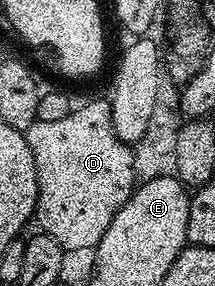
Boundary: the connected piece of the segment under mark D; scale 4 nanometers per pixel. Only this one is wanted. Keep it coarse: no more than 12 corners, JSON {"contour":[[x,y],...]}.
{"contour":[[111,101],[84,114],[88,142],[58,120],[24,131],[37,227],[89,251],[132,194],[134,150]]}

